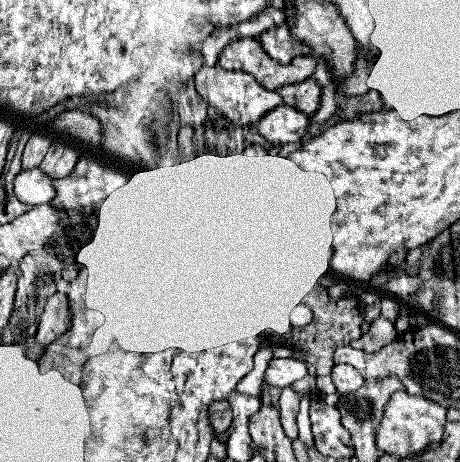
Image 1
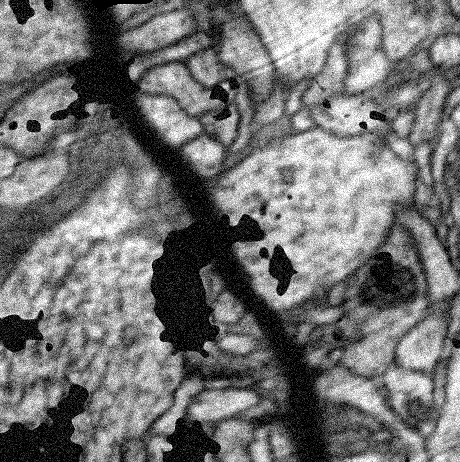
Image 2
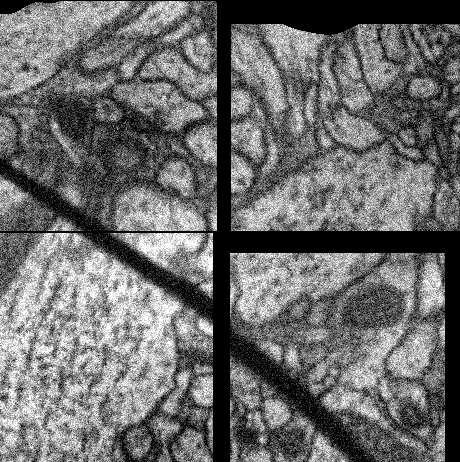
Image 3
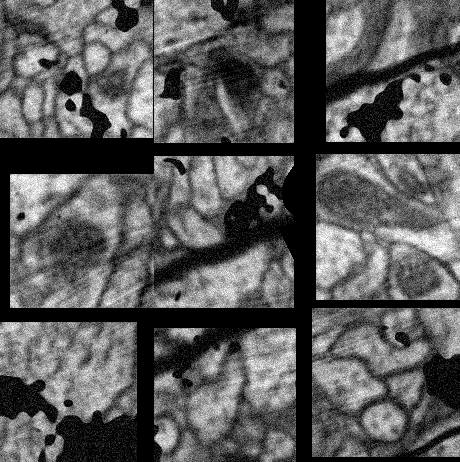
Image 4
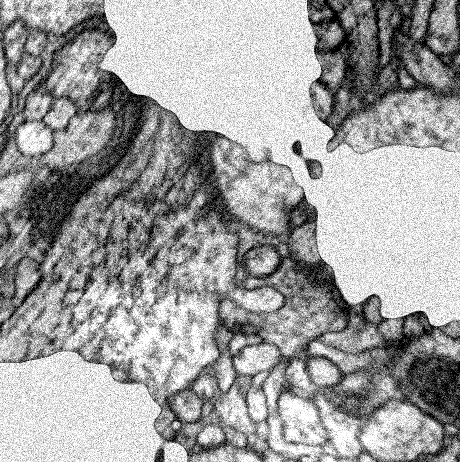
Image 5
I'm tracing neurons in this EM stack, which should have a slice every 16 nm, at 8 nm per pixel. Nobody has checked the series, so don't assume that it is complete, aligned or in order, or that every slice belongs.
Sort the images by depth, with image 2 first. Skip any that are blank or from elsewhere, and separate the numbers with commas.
2, 1, 3, 4, 5

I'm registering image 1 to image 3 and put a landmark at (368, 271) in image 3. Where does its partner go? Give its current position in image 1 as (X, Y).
(455, 221)

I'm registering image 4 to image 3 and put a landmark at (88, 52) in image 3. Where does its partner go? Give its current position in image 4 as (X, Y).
(266, 12)

